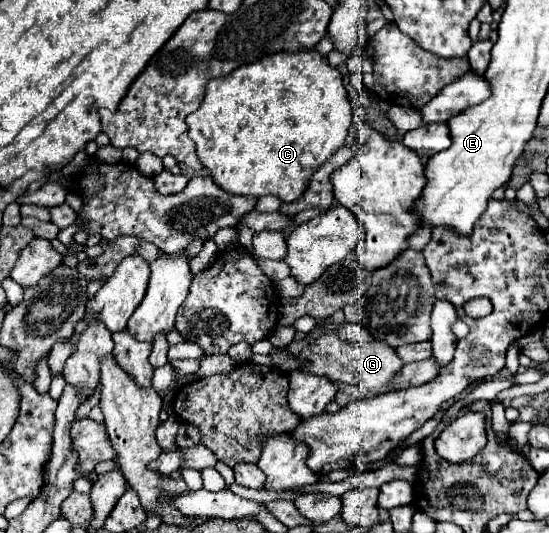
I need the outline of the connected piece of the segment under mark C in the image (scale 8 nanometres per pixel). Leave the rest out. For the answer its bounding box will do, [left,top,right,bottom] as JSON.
[186,48,350,202]

